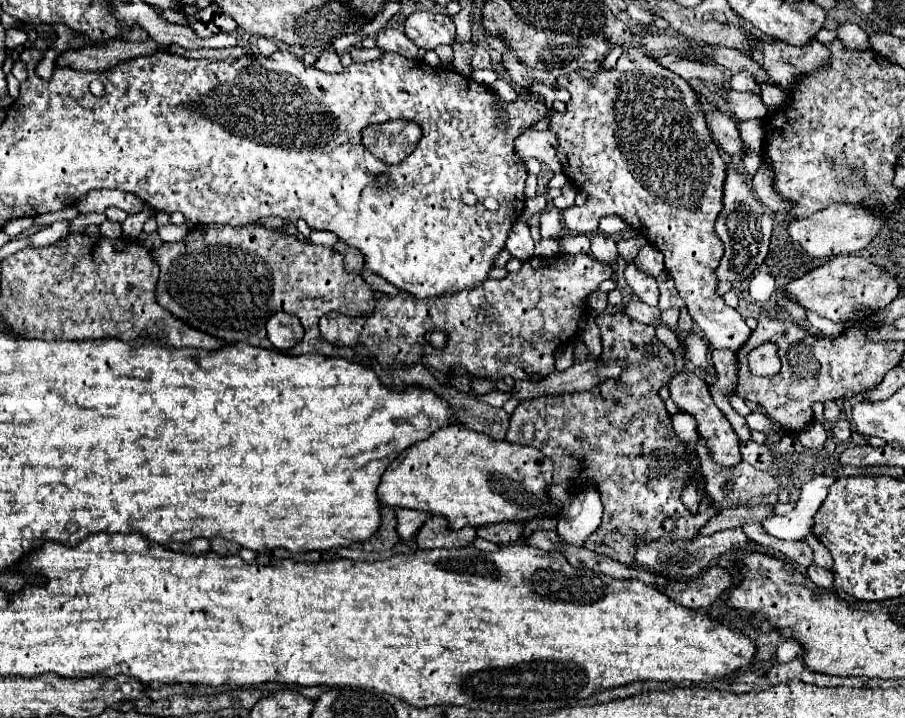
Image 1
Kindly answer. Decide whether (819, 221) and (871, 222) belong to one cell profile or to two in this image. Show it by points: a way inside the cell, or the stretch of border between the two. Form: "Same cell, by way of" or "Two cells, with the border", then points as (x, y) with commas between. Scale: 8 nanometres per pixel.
Same cell, by way of (845, 223)

